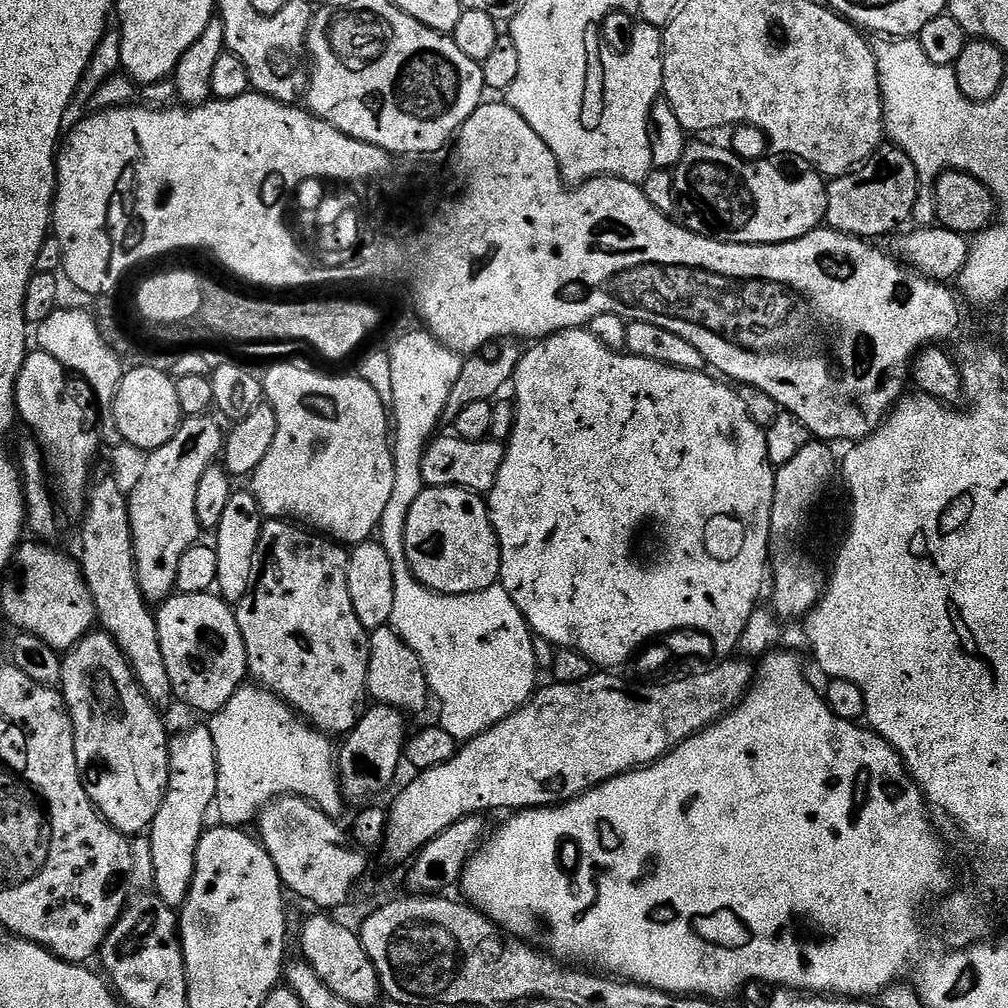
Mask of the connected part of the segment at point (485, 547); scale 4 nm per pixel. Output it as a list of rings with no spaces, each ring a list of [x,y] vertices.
[[[425,487],[424,492],[418,494],[418,502],[410,506],[410,514],[406,518],[404,556],[421,584],[447,596],[486,590],[497,583],[500,579],[500,544],[492,529],[492,519],[488,517],[485,497],[478,492],[467,492],[465,488]]]

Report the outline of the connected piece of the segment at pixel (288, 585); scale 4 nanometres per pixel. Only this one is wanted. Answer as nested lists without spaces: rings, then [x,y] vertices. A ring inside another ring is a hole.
[[[272,518],[261,527],[260,537],[256,543],[256,563],[252,574],[252,585],[248,593],[235,605],[236,621],[240,627],[240,633],[246,646],[248,655],[248,676],[259,687],[268,689],[275,696],[279,696],[293,712],[299,714],[311,727],[325,733],[340,732],[347,734],[352,727],[360,721],[364,700],[368,696],[368,650],[370,647],[369,633],[358,622],[354,614],[354,606],[350,602],[350,590],[348,589],[348,552],[339,543],[325,538],[320,534],[313,534],[303,527],[292,522],[285,522],[280,518]]]

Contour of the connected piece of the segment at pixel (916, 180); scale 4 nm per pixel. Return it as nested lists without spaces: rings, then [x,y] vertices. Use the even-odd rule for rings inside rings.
[[[882,146],[859,168],[845,176],[827,181],[828,197],[824,211],[827,227],[847,236],[891,237],[897,230],[903,229],[905,227],[903,224],[911,218],[912,211],[916,208],[916,199],[920,196],[920,183],[922,183],[920,173],[917,172],[914,162],[906,158],[902,149]]]

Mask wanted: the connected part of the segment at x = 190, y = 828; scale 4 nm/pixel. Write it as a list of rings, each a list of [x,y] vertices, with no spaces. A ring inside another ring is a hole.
[[[207,725],[193,726],[171,737],[168,747],[168,784],[163,796],[162,806],[148,831],[151,842],[151,854],[154,863],[154,880],[152,883],[156,895],[165,905],[171,908],[181,907],[188,897],[192,885],[194,862],[196,861],[197,844],[204,833],[202,826],[207,812],[211,811],[217,794],[217,764],[213,736]]]

